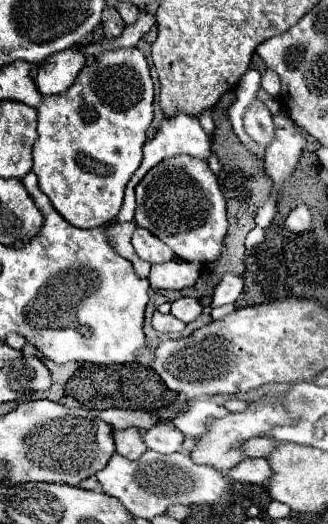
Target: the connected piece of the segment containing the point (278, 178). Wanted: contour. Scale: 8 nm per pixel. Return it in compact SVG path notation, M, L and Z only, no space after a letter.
M284 111L274 115L274 127L276 133L274 141L266 147L264 169L280 189L284 179L290 177L290 173L296 169L298 159L306 147L306 139Z

